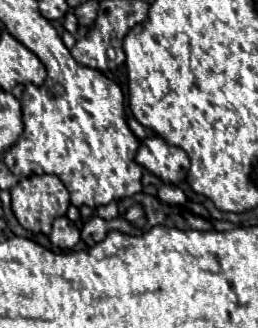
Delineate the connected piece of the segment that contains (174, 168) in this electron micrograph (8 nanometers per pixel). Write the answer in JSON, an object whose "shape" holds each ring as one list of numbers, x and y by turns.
{"shape":[[147,137,145,143,141,143,135,161,165,183,173,185,181,183,189,171,187,153,179,147,167,145,161,137]]}

